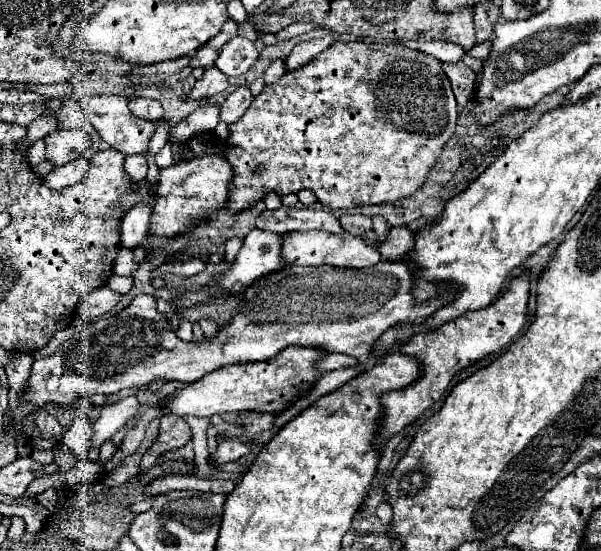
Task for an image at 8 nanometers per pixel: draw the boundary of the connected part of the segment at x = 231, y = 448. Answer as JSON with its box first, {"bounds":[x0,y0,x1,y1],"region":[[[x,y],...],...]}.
{"bounds":[216,437,250,463],"region":[[[230,437],[226,439],[224,443],[218,445],[218,451],[216,451],[216,461],[218,463],[228,463],[228,461],[238,461],[242,455],[246,455],[250,451],[248,443],[244,443],[242,439],[238,437]]]}

